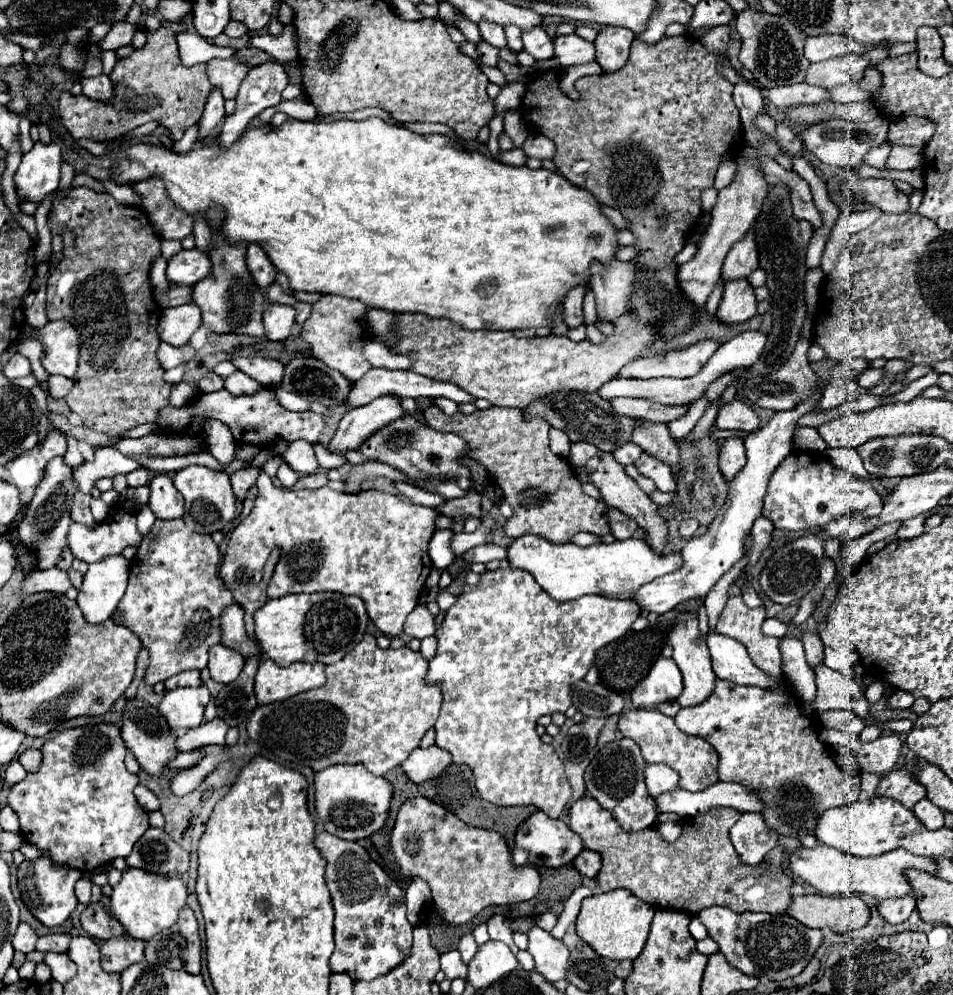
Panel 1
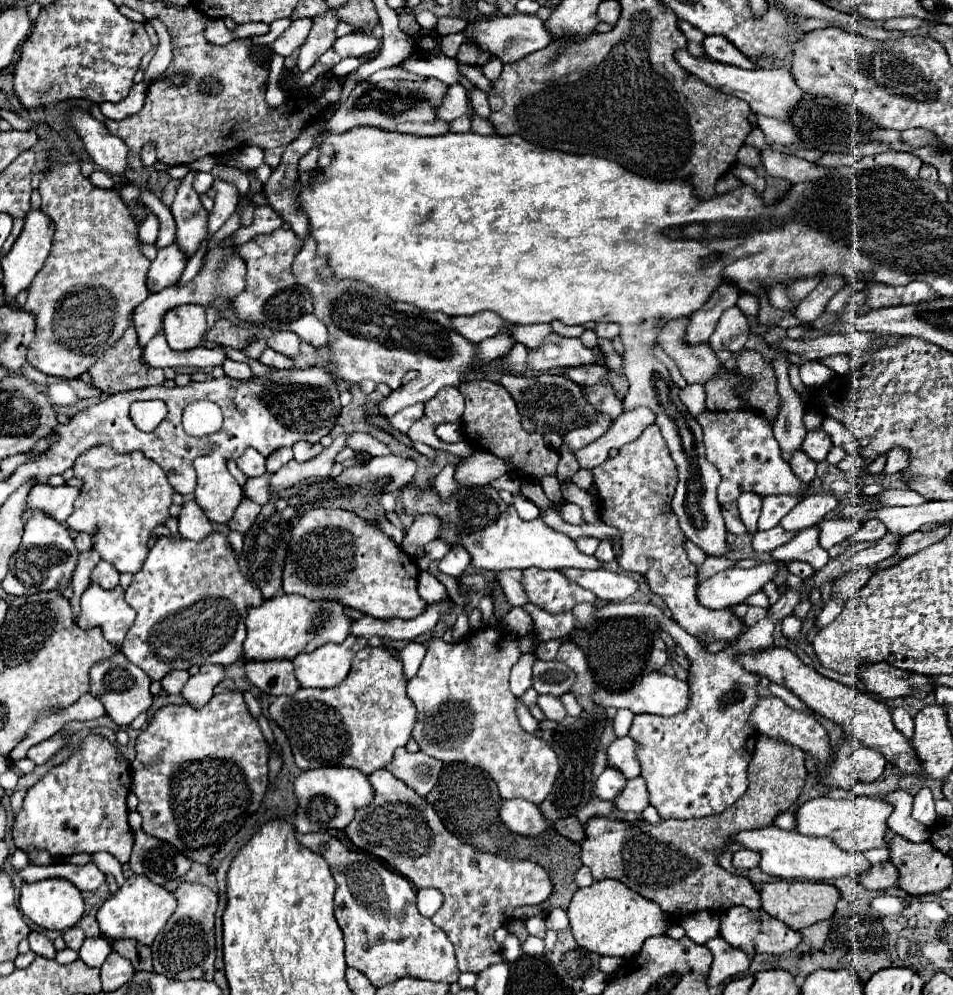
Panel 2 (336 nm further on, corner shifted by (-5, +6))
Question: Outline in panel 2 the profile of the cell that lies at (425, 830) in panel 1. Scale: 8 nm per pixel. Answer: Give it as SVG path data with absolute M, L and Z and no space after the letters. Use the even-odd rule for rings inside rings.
M389 771L371 773L369 781L375 787L375 799L367 807L355 813L355 819L345 829L349 839L355 843L355 847L369 851L381 857L383 861L387 861L397 873L413 881L415 887L435 887L445 895L445 903L433 915L433 923L439 925L447 933L449 941L453 943L459 961L459 971L479 973L493 963L501 963L503 961L503 955L499 951L501 947L495 943L493 933L495 929L505 925L505 921L513 915L515 907L539 905L549 899L549 895L553 893L553 885L547 871L533 861L513 861L501 855L481 853L471 845L465 845L457 835L445 829L437 811L421 795L417 795L413 789L409 789L403 781L393 777Z

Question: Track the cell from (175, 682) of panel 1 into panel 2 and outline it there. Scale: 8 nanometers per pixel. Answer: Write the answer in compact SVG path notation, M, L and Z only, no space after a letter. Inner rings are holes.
M171 671L161 679L161 687L173 695L185 687L187 679L189 679L189 671Z

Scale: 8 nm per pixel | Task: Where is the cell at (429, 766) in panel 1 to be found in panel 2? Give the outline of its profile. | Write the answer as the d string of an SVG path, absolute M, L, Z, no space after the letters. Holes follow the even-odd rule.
M401 747L395 751L393 761L387 769L413 791L417 791L421 797L425 797L437 783L441 767L441 761L425 755L423 751L409 753L405 747Z

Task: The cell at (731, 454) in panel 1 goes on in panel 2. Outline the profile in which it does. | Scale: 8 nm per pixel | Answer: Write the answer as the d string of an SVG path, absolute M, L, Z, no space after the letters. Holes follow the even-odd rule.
M741 493L741 497L737 499L737 507L745 527L749 531L757 531L757 519L761 513L761 497L757 497L757 493Z

